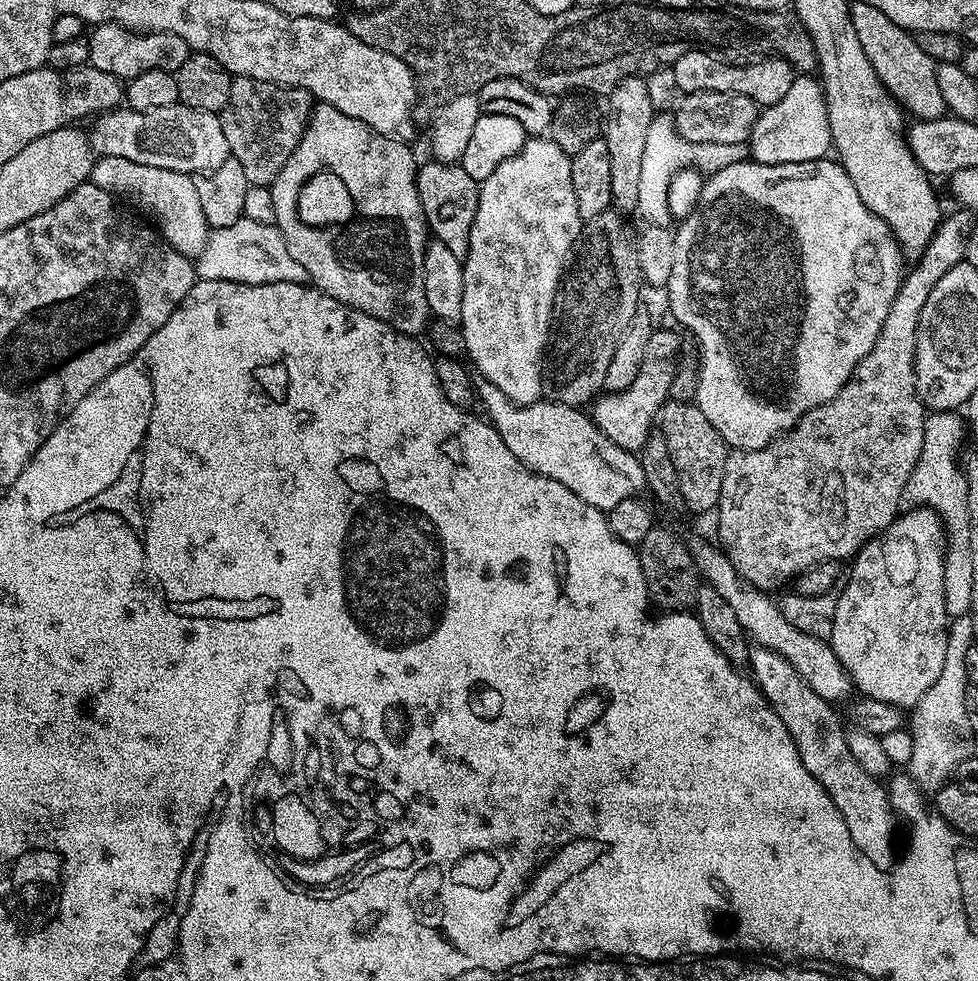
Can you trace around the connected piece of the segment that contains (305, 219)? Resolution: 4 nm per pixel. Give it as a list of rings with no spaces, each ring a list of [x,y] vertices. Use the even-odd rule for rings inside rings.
[[[317,103],[313,107],[312,116],[308,119],[308,125],[302,134],[302,142],[298,142],[294,154],[290,154],[286,166],[282,166],[278,178],[270,187],[274,198],[275,225],[286,238],[286,250],[290,250],[290,258],[294,258],[294,262],[298,262],[302,270],[306,270],[309,281],[320,291],[330,294],[330,298],[386,322],[395,332],[401,332],[403,336],[416,338],[427,329],[430,321],[430,313],[426,306],[426,286],[422,283],[424,250],[428,246],[430,233],[428,224],[424,221],[422,202],[418,198],[416,185],[418,160],[412,157],[412,152],[408,147],[405,141],[378,134],[370,126],[358,122],[358,118],[350,118],[350,114],[342,114],[342,110],[334,110],[334,106]]]

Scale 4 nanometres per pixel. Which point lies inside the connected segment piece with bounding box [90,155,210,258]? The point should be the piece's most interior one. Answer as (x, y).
(168, 195)

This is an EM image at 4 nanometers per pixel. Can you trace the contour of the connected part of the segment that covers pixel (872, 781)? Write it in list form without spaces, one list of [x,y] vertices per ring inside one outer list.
[[[759,646],[753,647],[748,654],[747,667],[752,668],[751,679],[764,693],[774,714],[778,714],[778,718],[782,718],[782,722],[798,750],[798,758],[802,758],[802,766],[806,766],[806,770],[810,770],[812,777],[828,791],[834,806],[838,806],[838,814],[842,814],[842,818],[846,822],[846,830],[850,830],[850,838],[854,842],[854,846],[858,846],[858,850],[866,858],[870,858],[870,862],[881,866],[891,865],[894,860],[892,843],[896,840],[895,818],[897,819],[894,815],[892,801],[888,799],[885,785],[877,777],[866,774],[866,770],[862,770],[862,766],[858,766],[858,762],[854,762],[854,754],[850,754],[846,728],[840,725],[840,720],[836,717],[835,710],[832,709],[835,707],[818,694],[814,694],[814,690],[810,690],[810,686],[806,686],[806,682],[794,670],[794,666],[790,666],[790,662],[786,662],[786,658],[782,658],[782,654],[774,654],[774,650]]]

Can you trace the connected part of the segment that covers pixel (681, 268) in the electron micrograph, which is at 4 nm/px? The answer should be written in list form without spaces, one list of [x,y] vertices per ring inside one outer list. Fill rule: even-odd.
[[[745,158],[715,169],[709,176],[712,177],[701,183],[700,197],[696,199],[692,212],[679,221],[680,229],[675,229],[674,266],[670,270],[666,295],[673,318],[681,324],[679,327],[692,332],[699,344],[700,377],[694,402],[702,414],[706,414],[710,426],[722,434],[729,449],[749,452],[765,448],[785,432],[790,432],[806,413],[830,402],[830,398],[846,386],[858,362],[870,354],[886,322],[886,314],[890,314],[894,298],[900,292],[900,282],[906,275],[906,260],[888,224],[871,212],[862,198],[858,198],[854,182],[850,182],[846,170],[835,159],[757,164],[755,160]]]

